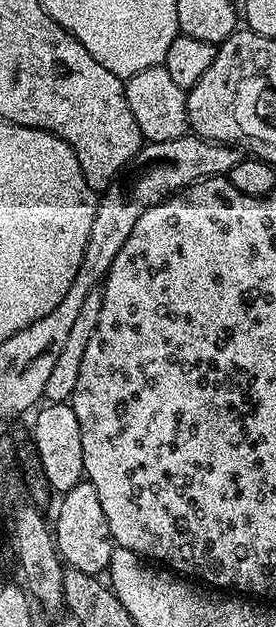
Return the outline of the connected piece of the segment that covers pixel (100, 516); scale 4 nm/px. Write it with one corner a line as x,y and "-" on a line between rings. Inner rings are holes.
88,478
82,480
60,497
61,509
57,512
55,524
56,549
68,567
88,576
104,573
109,567
109,559
114,550
113,536
107,526
107,514
99,503
99,494

